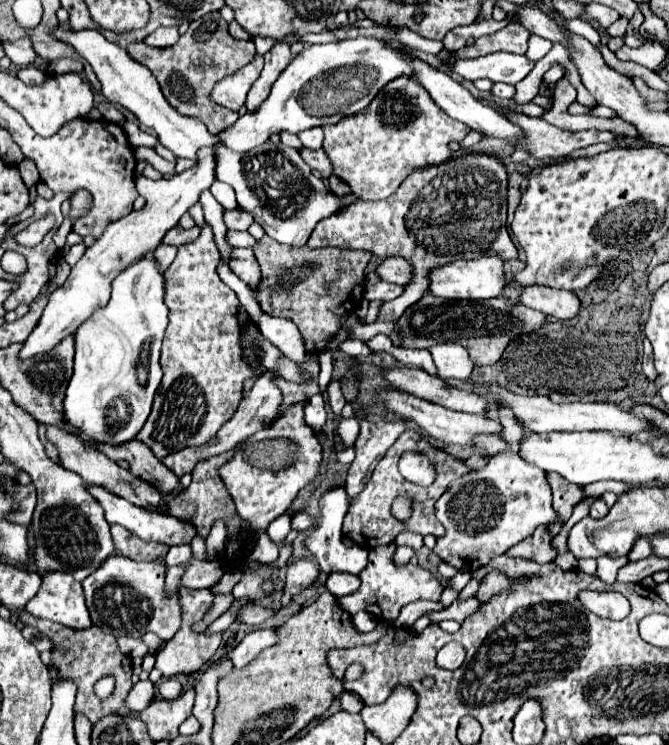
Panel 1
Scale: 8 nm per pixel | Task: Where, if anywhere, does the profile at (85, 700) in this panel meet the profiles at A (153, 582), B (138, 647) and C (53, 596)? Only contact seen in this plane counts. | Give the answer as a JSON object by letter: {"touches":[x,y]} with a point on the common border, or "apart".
{"A":{"touches":[104,631]},"B":{"touches":[121,650]},"C":{"touches":[56,622]}}

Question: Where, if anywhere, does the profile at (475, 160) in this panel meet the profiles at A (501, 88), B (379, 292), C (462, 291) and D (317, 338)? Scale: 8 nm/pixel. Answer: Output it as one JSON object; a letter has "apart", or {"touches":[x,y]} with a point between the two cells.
{"A":"apart","B":{"touches":[396,297]},"C":{"touches":[463,259]},"D":{"touches":[340,248]}}

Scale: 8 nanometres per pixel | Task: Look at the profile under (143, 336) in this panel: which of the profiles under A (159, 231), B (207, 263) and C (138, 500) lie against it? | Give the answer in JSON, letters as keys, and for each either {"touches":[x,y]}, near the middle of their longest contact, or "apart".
{"A":{"touches":[111,291]},"B":{"touches":[159,354]},"C":{"touches":[81,443]}}

